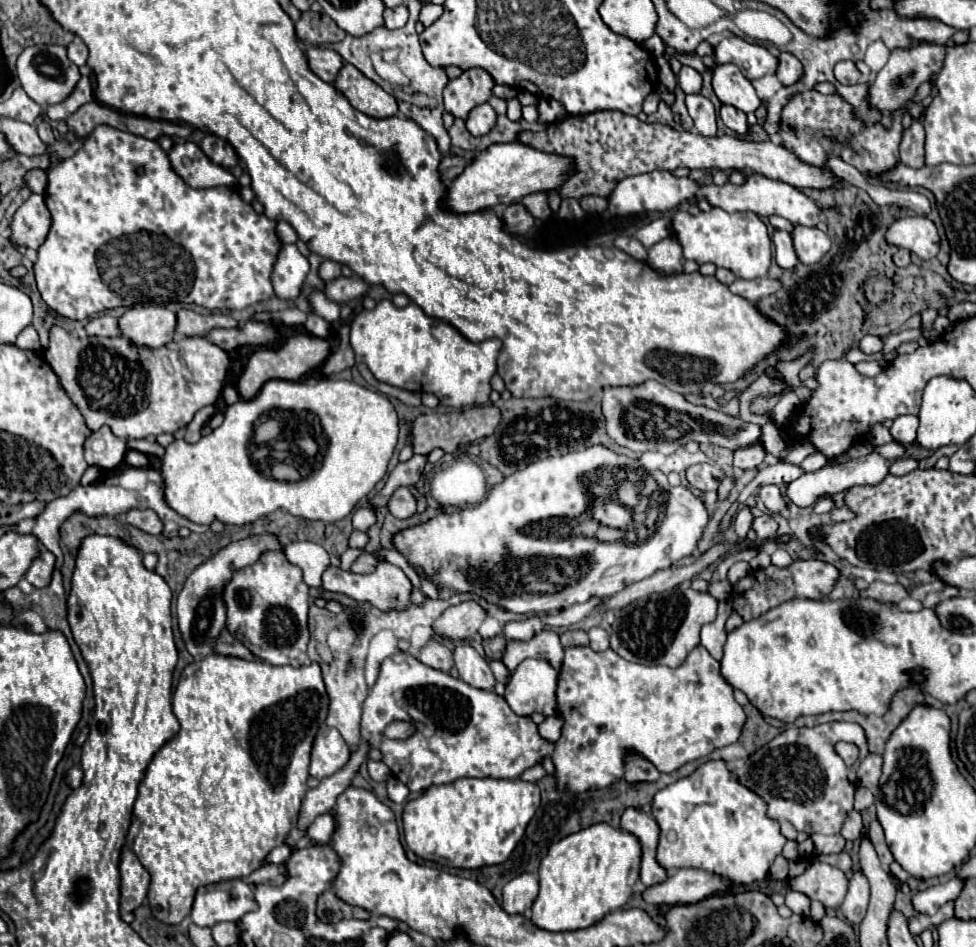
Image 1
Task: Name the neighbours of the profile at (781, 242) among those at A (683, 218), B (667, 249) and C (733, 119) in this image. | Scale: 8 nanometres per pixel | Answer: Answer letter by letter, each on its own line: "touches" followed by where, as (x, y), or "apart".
A: touches (771, 246)
B: apart
C: apart

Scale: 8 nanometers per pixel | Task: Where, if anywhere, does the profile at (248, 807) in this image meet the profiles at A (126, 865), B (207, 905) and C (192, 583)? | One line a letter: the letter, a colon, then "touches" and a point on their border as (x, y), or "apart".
A: touches (144, 869)
B: touches (207, 885)
C: touches (204, 656)

